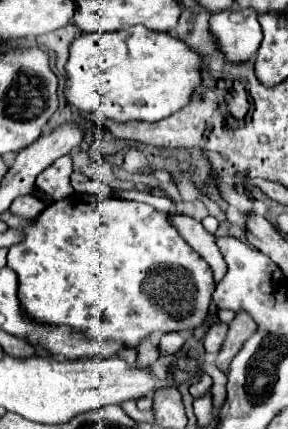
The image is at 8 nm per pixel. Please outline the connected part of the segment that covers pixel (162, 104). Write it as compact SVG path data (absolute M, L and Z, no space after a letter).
M132 26L106 34L82 34L70 46L70 58L66 64L66 100L76 110L116 122L158 122L190 102L194 88L198 88L198 84L202 82L202 66L202 54L192 50L184 40L176 40L166 32L148 32L146 26Z

